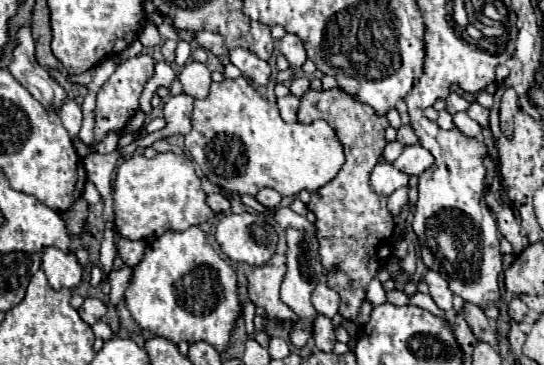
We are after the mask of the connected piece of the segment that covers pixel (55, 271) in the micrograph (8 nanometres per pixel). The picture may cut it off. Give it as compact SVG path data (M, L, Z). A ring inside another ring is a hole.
M47 248L43 252L43 272L47 274L49 286L53 290L59 288L75 288L83 278L83 268L79 266L75 254L61 252L57 248Z

